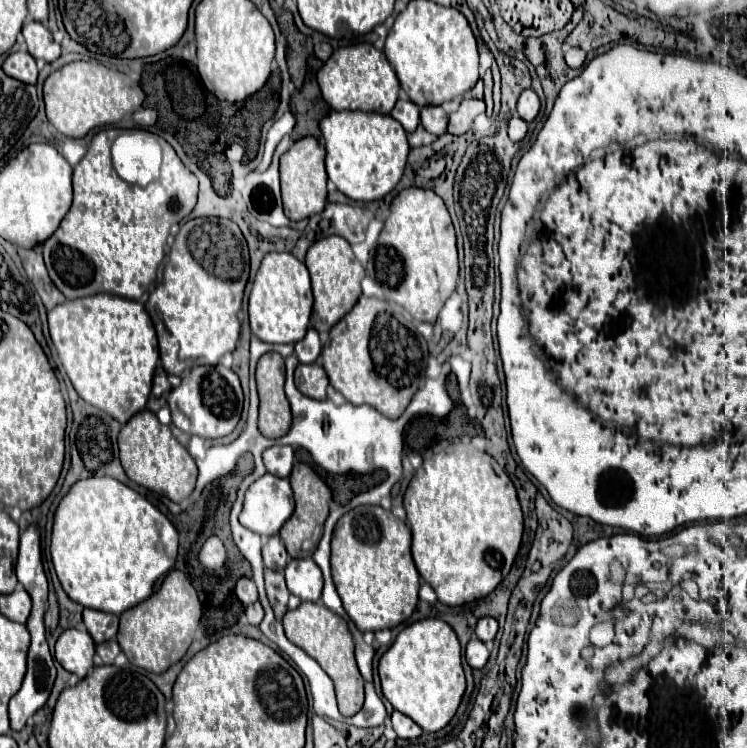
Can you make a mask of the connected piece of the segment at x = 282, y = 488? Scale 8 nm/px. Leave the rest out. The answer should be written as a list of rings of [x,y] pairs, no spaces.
[[[264,474],[248,488],[240,522],[252,532],[270,538],[280,532],[292,512],[294,494],[290,488],[290,480]]]

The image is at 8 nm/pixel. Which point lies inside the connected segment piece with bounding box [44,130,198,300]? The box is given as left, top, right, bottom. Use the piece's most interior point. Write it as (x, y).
(112, 240)

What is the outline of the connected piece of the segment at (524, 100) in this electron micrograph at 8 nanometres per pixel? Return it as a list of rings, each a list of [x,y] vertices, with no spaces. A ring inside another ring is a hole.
[[[524,90],[518,100],[520,118],[526,122],[532,122],[538,116],[538,112],[540,112],[540,98],[536,96],[534,90]]]

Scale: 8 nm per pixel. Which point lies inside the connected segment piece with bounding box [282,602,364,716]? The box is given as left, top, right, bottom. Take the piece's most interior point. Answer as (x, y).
(318, 631)

